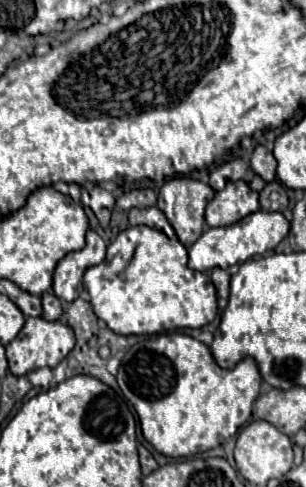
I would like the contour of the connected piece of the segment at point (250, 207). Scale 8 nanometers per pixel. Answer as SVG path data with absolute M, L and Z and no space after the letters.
M230 181L208 203L206 223L210 227L232 225L232 223L240 221L240 217L246 217L248 213L254 213L258 209L260 209L258 193L252 191L250 185L244 181Z

